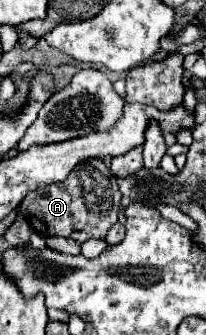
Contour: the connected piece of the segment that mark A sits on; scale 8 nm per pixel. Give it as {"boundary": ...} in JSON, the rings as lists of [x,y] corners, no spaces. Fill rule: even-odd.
{"boundary":[[[89,159],[79,163],[63,183],[29,191],[19,205],[19,213],[43,237],[61,235],[83,243],[91,237],[105,239],[109,227],[117,221],[119,201],[121,193],[111,169],[101,159]]]}

